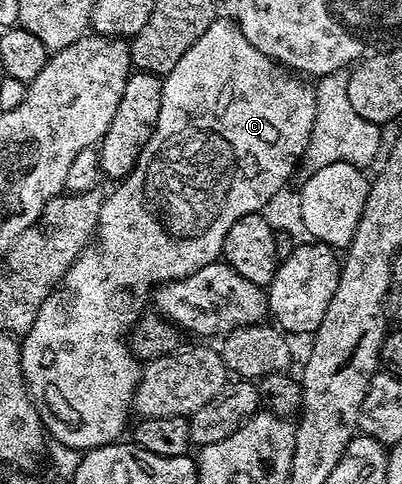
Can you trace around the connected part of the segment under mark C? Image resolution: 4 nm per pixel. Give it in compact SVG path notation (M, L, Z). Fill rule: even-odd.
M224 16L217 17L214 24L210 24L210 28L206 28L206 32L202 32L202 36L198 39L198 44L194 44L194 48L190 48L190 52L186 52L186 56L182 56L182 60L178 60L178 64L174 64L174 68L163 79L164 91L162 92L162 108L158 112L158 120L154 132L150 136L150 140L146 144L146 148L142 148L142 156L138 156L138 160L134 164L134 168L127 176L119 179L116 191L111 195L110 193L105 197L102 204L102 212L100 213L100 224L98 233L95 235L94 241L85 246L80 252L80 257L76 259L76 263L66 272L66 276L60 281L60 285L55 290L50 292L50 296L46 296L46 300L42 304L42 308L38 308L38 316L34 320L34 324L28 329L28 333L23 335L20 342L20 359L22 360L22 372L24 373L24 382L28 386L29 394L38 396L38 409L40 411L40 418L44 422L45 431L49 435L54 436L53 439L57 443L69 446L70 449L83 452L86 450L93 450L95 446L108 446L111 442L117 441L121 437L120 434L129 425L128 413L131 415L134 410L134 399L136 397L136 385L140 383L140 375L142 373L141 363L138 361L135 354L132 353L132 347L129 342L129 334L133 326L140 321L142 315L145 313L146 307L149 305L150 299L153 297L154 291L163 286L165 282L177 282L180 278L190 276L194 272L198 272L202 268L206 268L209 264L217 261L224 253L224 241L226 240L226 232L230 232L230 228L234 228L234 224L238 220L242 220L242 216L247 214L258 214L263 211L264 205L270 200L272 196L280 189L287 187L290 180L288 177L292 174L292 169L297 169L298 159L303 155L306 144L310 140L310 132L314 128L314 116L316 115L316 92L311 85L307 86L303 77L297 76L293 71L283 67L279 62L275 62L270 56L266 56L262 52L258 52L258 48L254 48L254 44L250 44L250 40L246 40L244 33L240 31L239 25L235 21L227 22Z

